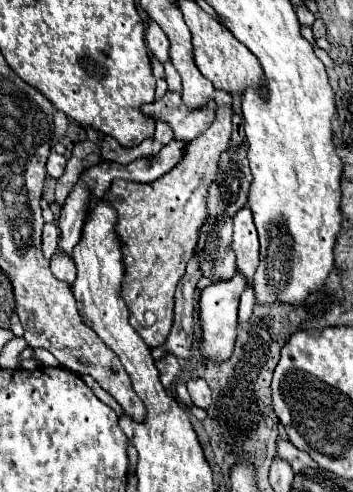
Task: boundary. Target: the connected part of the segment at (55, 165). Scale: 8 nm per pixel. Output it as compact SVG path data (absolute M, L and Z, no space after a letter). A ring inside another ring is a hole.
M52 151L50 157L48 157L48 163L46 163L46 171L48 171L50 177L58 179L64 173L64 165L66 165L66 157L58 155L56 151Z

